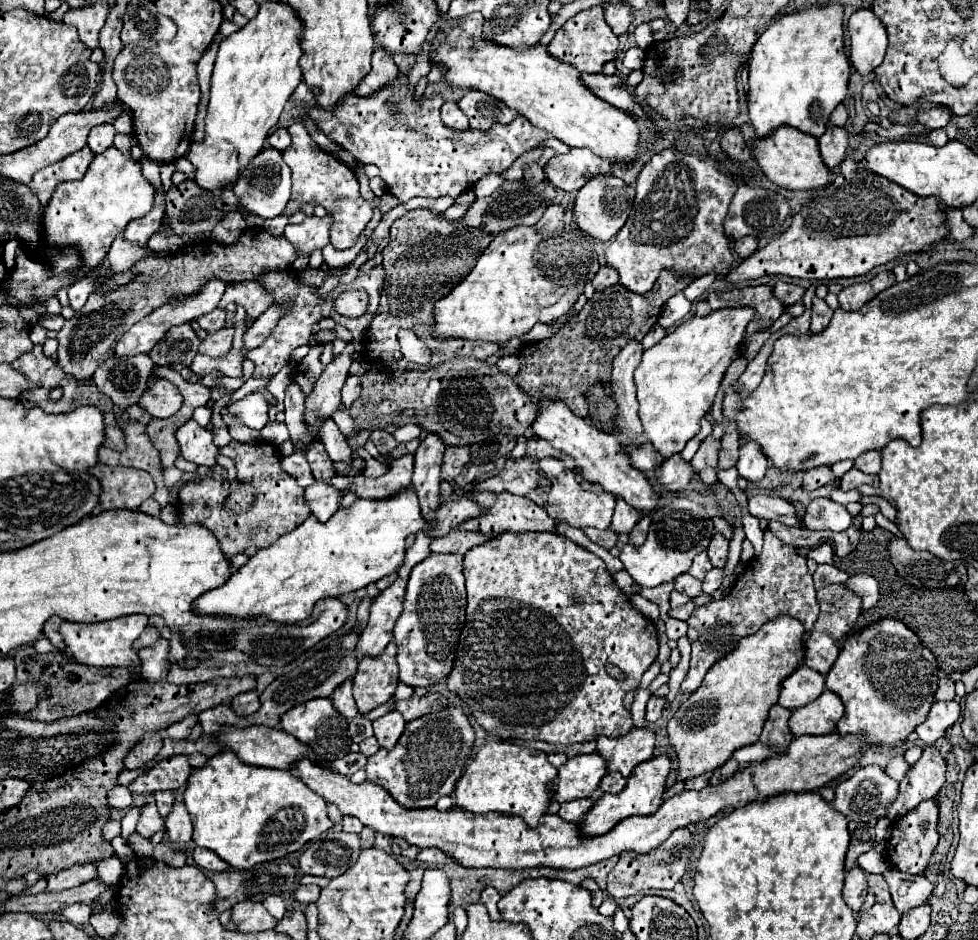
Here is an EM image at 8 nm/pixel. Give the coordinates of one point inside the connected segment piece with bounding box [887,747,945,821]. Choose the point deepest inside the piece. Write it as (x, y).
(924, 779)

